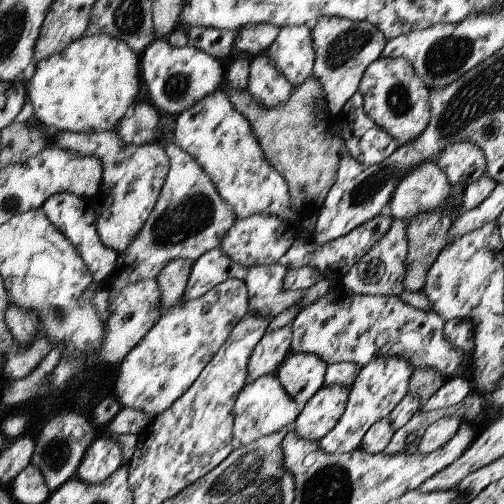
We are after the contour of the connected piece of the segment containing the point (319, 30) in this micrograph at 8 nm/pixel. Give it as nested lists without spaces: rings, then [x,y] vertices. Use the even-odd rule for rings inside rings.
[[[322,16],[312,24],[312,42],[315,50],[313,75],[326,92],[326,102],[330,115],[336,120],[337,116],[350,99],[357,93],[362,76],[368,71],[370,64],[381,56],[387,38],[378,30],[377,25],[364,20],[354,22],[338,16]]]

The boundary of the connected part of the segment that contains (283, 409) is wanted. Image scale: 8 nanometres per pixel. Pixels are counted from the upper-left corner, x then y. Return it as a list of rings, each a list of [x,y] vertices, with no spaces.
[[[266,374],[250,384],[245,384],[242,392],[234,402],[233,437],[242,445],[253,443],[254,440],[269,434],[274,434],[284,427],[291,427],[301,412],[293,397],[286,392],[285,387],[275,374]]]

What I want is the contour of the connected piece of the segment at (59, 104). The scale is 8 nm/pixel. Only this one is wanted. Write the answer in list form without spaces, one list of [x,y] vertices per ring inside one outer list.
[[[84,34],[60,54],[40,60],[32,78],[25,83],[34,118],[49,129],[80,134],[115,131],[128,106],[136,102],[134,96],[139,94],[138,56],[129,44],[115,36]]]

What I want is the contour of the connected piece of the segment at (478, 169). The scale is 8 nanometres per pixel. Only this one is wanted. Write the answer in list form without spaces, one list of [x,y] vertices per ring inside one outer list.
[[[454,142],[442,150],[435,162],[445,173],[451,186],[470,186],[487,172],[483,150],[472,142]]]

